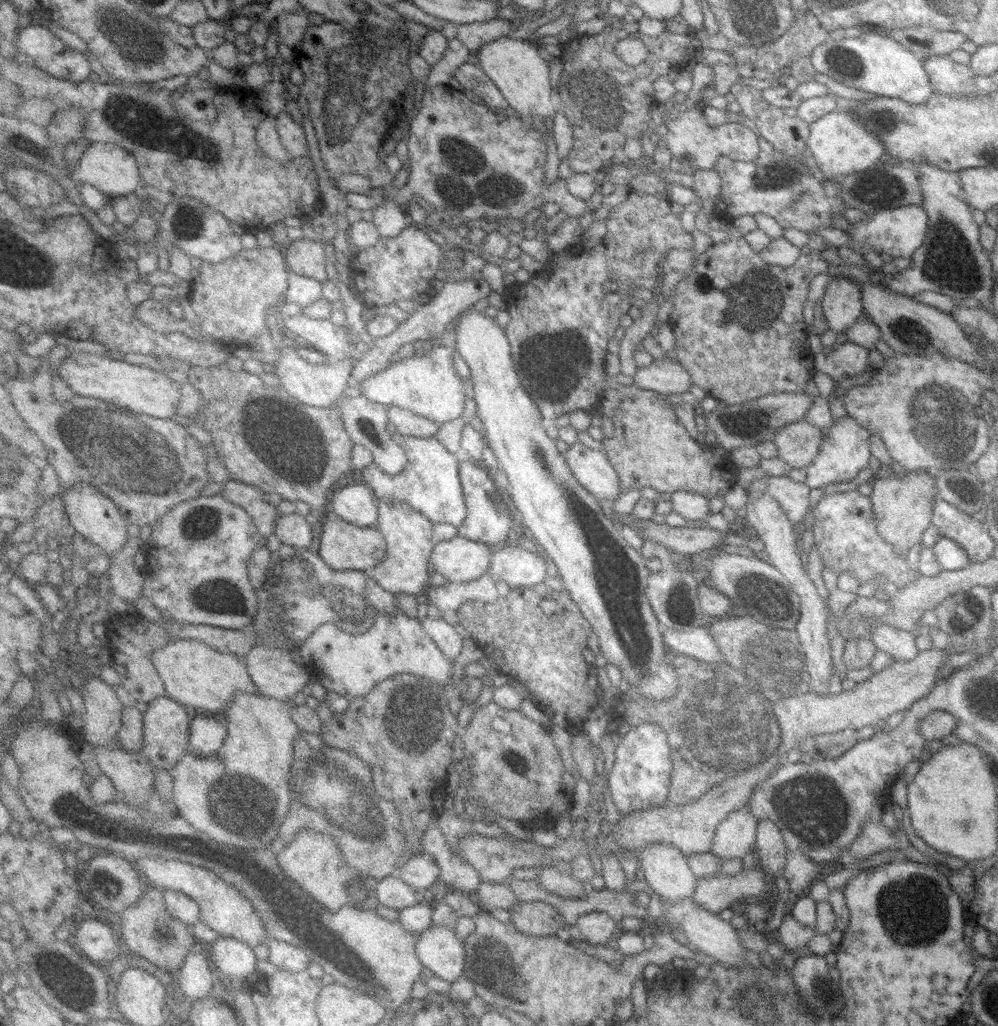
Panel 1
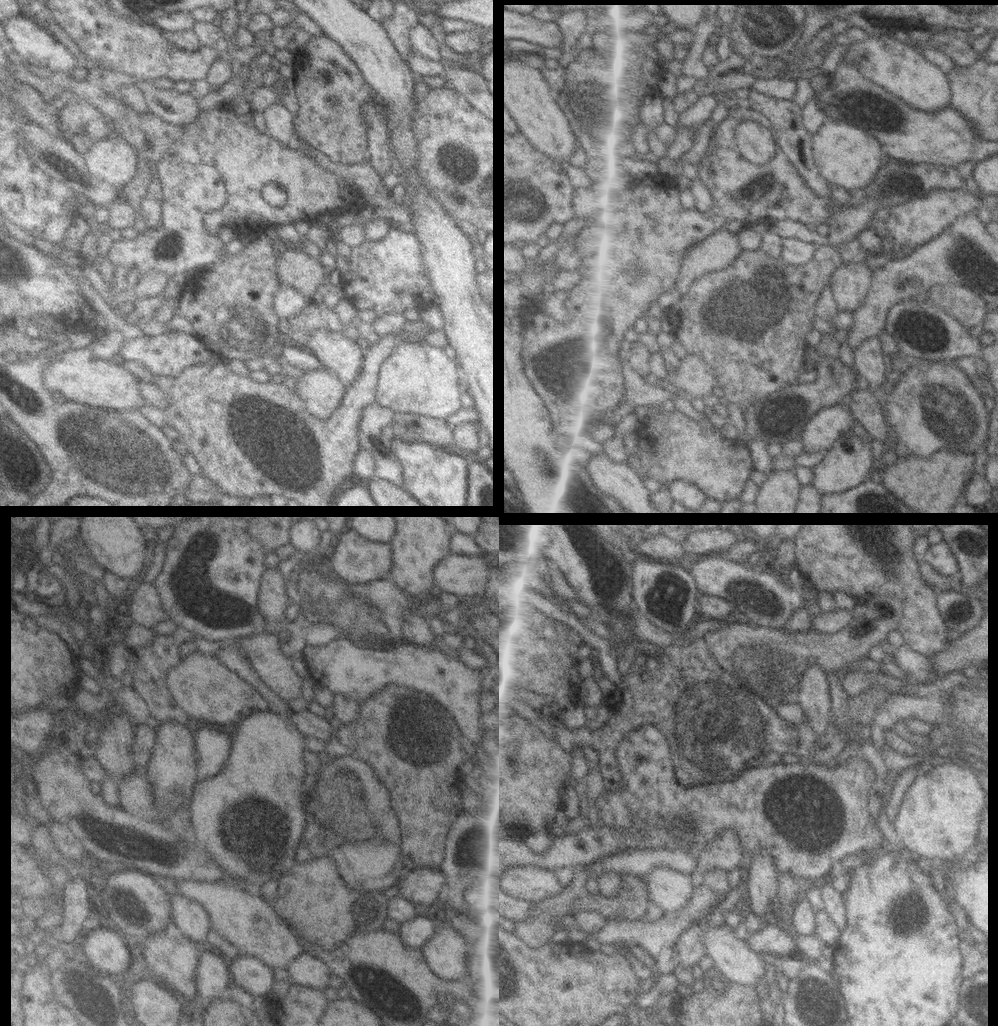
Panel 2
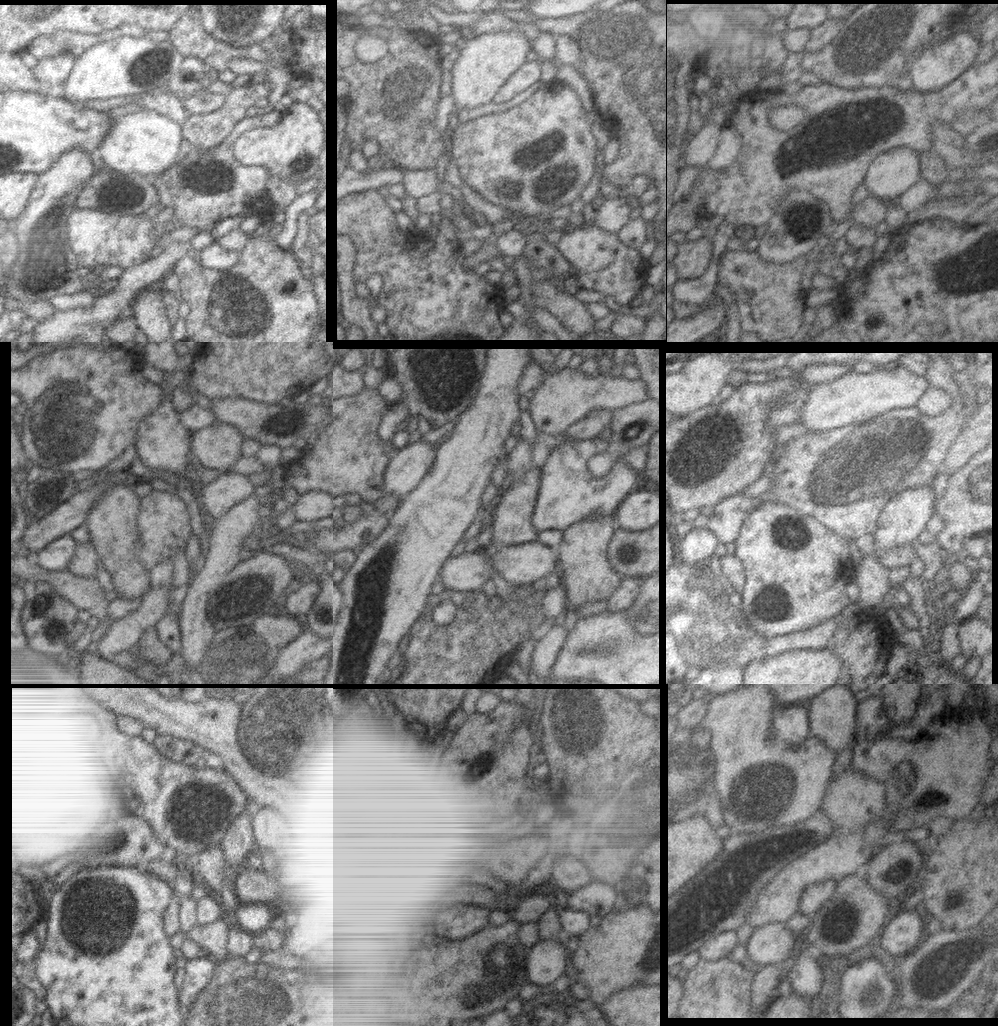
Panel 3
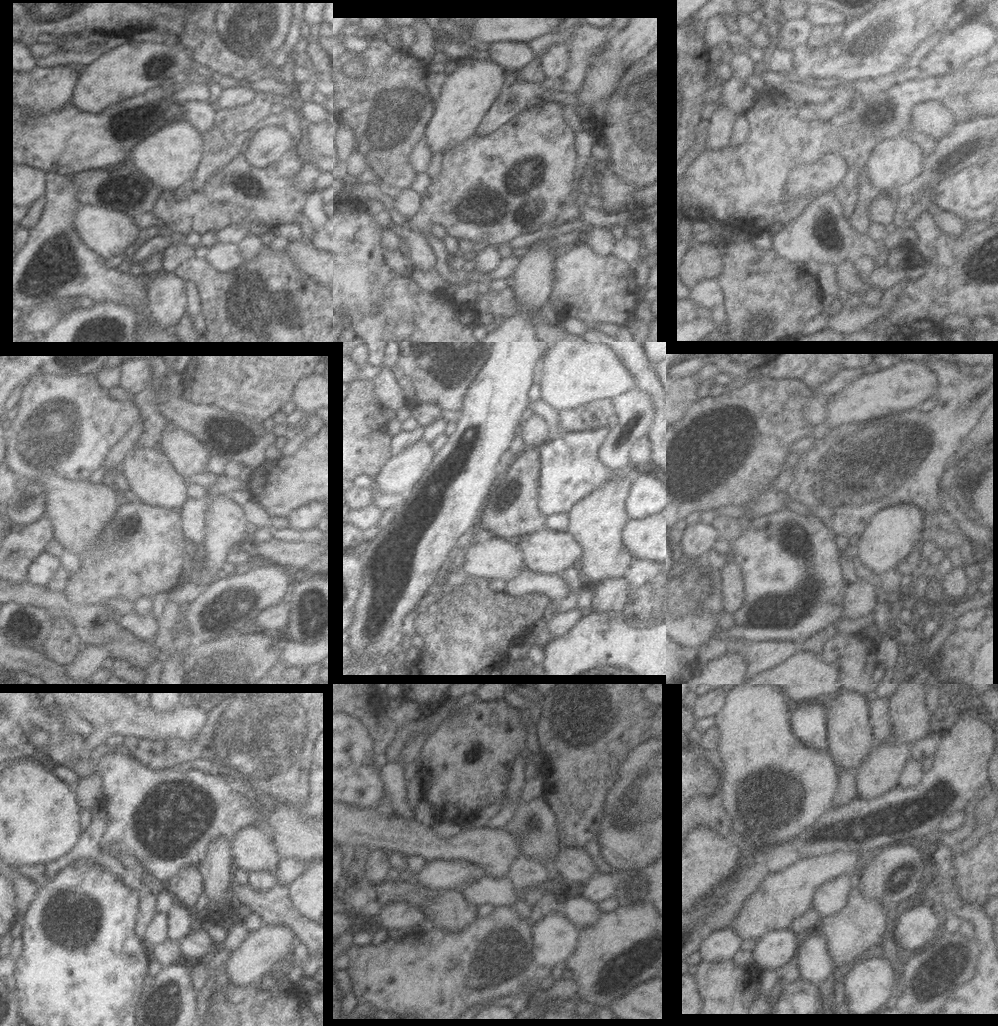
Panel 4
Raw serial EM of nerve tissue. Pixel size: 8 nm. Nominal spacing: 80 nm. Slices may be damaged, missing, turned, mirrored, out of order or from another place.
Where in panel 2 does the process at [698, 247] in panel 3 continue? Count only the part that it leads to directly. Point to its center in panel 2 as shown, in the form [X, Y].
[295, 268]

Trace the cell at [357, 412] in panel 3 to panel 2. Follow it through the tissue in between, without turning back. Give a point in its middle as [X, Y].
[674, 448]

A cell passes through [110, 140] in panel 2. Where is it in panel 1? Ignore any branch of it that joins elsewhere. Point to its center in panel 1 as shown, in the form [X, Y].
[113, 169]

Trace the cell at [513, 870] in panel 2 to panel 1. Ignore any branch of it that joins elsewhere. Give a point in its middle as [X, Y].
[565, 885]

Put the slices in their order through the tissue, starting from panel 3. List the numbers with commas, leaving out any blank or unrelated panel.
3, 1, 4, 2

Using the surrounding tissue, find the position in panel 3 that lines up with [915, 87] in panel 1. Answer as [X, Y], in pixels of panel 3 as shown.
[74, 91]

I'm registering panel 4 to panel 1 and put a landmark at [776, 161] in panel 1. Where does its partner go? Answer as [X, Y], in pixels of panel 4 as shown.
[234, 164]

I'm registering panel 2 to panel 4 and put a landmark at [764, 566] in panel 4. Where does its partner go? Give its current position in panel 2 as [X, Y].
[237, 566]

